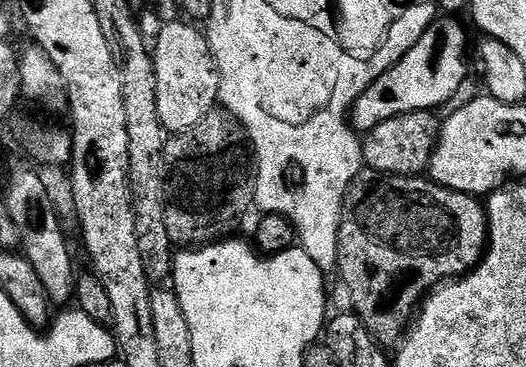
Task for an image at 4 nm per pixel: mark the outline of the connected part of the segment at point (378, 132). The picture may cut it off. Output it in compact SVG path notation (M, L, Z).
M415 110L391 117L370 130L363 139L364 163L382 176L415 177L427 171L440 138L441 119L431 110Z

